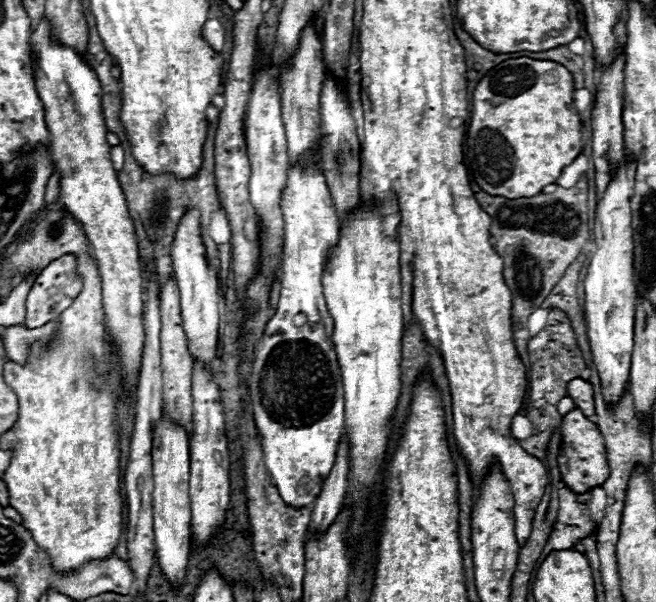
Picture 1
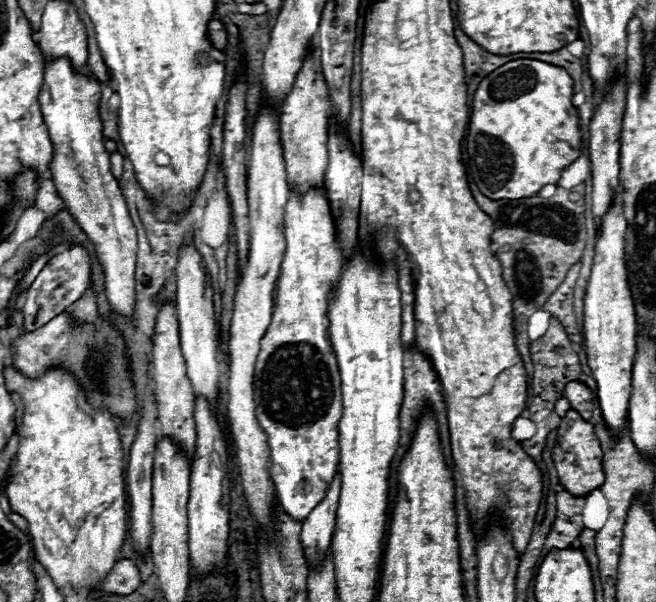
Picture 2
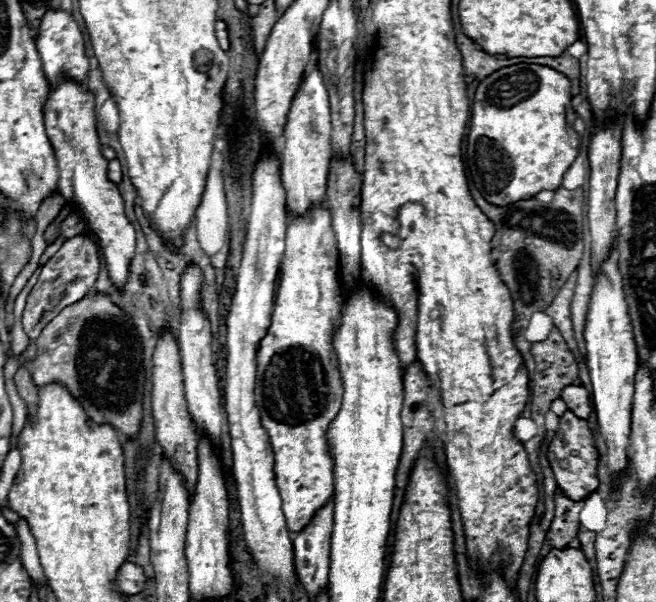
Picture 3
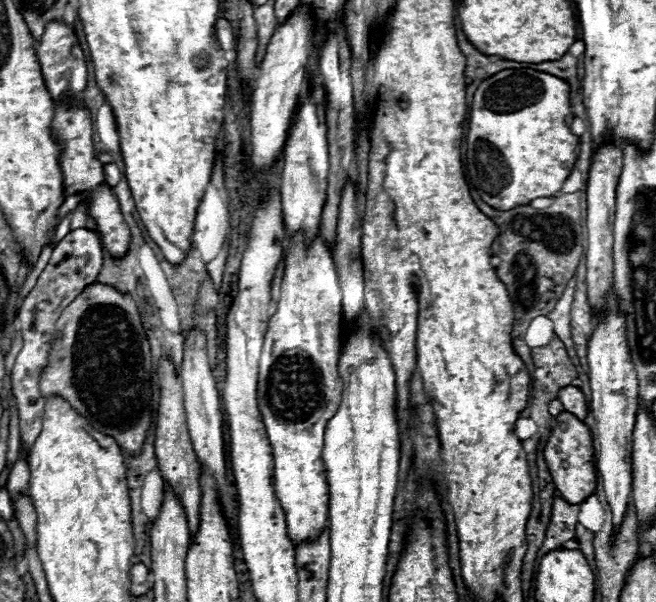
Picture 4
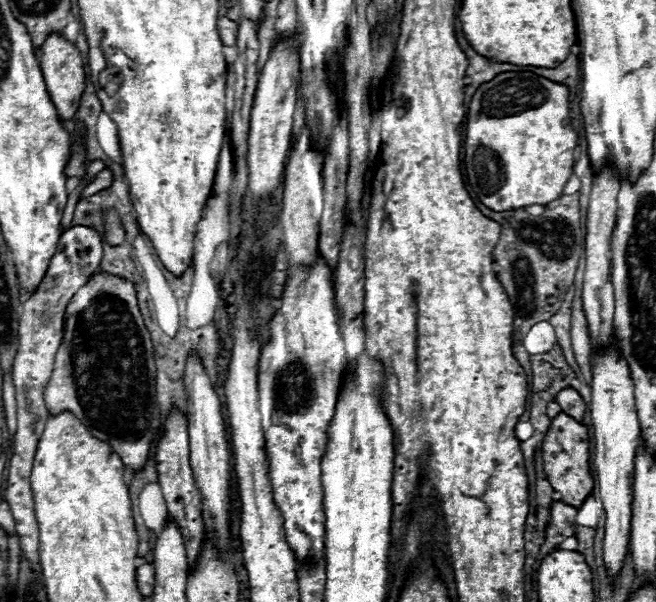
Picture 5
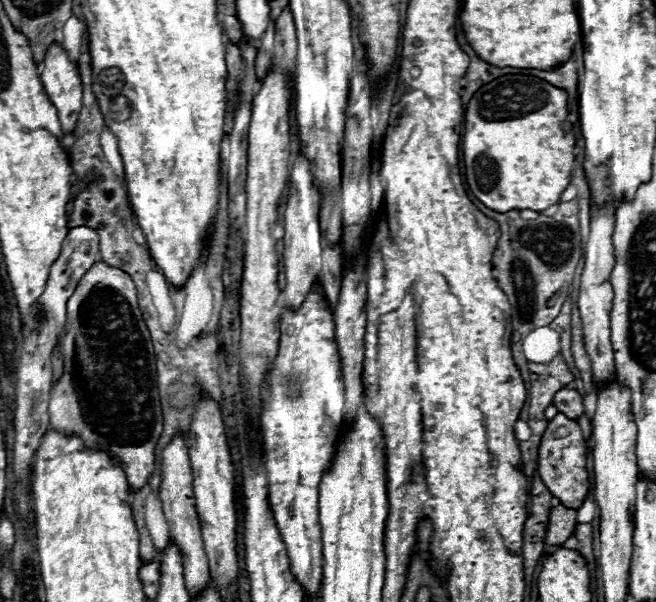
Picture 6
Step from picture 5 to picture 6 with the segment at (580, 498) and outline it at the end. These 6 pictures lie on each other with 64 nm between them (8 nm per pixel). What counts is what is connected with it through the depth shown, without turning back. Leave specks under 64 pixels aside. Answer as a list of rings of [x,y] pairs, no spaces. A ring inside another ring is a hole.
[[[556,414],[556,418],[548,422],[538,446],[538,474],[550,494],[556,496],[564,506],[580,508],[590,490],[590,480],[586,472],[586,438],[576,420]]]

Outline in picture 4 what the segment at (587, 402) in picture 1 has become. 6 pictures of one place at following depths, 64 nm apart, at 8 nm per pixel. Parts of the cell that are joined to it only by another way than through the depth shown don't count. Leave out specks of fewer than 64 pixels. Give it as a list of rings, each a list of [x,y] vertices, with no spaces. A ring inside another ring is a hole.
[[[566,386],[566,390],[560,390],[558,392],[558,400],[562,402],[564,410],[574,414],[578,420],[584,420],[586,414],[588,414],[588,404],[586,404],[586,398],[584,394],[580,392],[580,388],[576,386]]]

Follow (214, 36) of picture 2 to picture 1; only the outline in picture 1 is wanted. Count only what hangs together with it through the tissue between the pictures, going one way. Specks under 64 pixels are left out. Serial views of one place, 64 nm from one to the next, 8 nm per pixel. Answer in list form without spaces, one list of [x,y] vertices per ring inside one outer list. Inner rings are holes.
[[[208,20],[204,24],[204,32],[202,32],[204,40],[214,48],[214,50],[222,50],[224,46],[224,28],[218,20]]]

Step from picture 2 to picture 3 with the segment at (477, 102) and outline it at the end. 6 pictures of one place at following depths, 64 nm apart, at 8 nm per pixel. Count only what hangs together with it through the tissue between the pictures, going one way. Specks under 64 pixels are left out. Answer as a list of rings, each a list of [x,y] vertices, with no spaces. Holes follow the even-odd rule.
[[[536,64],[506,66],[492,72],[480,82],[474,96],[476,104],[472,104],[464,166],[478,192],[490,204],[508,206],[510,202],[534,198],[542,190],[560,188],[562,178],[576,160],[580,148],[580,136],[574,132],[572,122],[568,122],[568,114],[572,112],[570,98],[570,80],[552,68]]]

